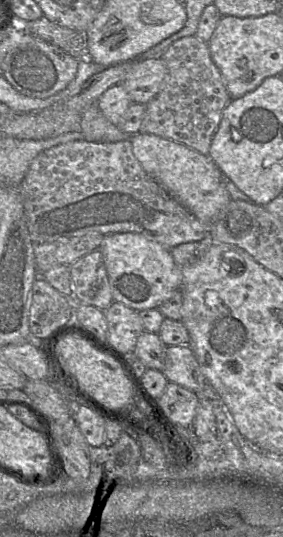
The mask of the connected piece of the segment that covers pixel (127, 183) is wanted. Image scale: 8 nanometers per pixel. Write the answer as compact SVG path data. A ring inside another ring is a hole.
M131 139L111 143L78 140L46 149L31 162L19 191L33 243L88 233L136 232L171 249L209 235L209 227L144 171L133 154Z

